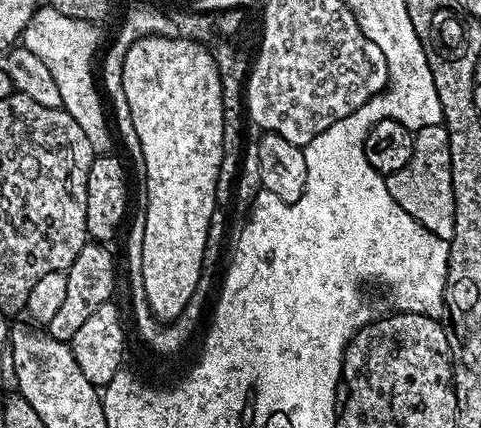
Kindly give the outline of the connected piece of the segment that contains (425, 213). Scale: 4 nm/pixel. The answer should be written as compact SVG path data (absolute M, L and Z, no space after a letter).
M423 124L421 128L415 130L414 133L414 147L412 149L412 155L408 161L400 170L392 172L385 176L386 186L388 187L388 193L392 195L392 199L395 199L397 205L404 211L407 211L408 215L412 215L418 223L420 223L426 230L432 231L438 238L444 238L449 240L452 237L453 228L455 226L455 196L452 195L452 179L451 179L451 152L448 148L448 133L446 127L441 124Z

